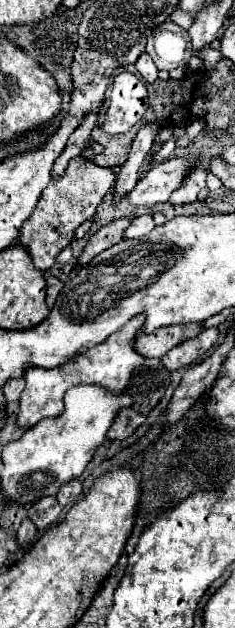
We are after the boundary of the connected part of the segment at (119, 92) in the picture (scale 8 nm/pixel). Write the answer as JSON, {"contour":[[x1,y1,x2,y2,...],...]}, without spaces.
{"contour":[[120,72,114,78,110,90,110,108,102,130,108,134,120,134,130,130,136,122,142,120,148,110,148,90,146,84,132,72]]}

